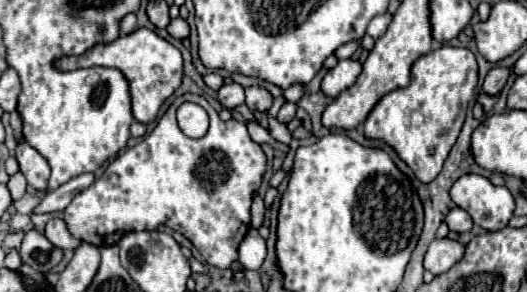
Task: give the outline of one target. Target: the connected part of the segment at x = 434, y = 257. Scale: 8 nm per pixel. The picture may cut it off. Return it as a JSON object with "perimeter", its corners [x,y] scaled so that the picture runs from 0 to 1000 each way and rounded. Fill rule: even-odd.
{"perimeter":[[[825,818],[818,825],[810,866],[806,866],[806,921],[822,942],[837,942],[852,928],[875,880],[882,846],[871,825],[860,818]]]}

